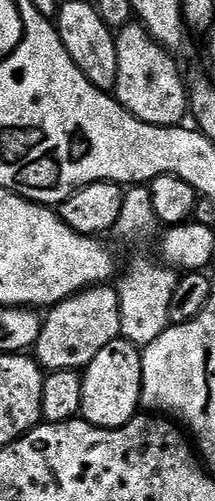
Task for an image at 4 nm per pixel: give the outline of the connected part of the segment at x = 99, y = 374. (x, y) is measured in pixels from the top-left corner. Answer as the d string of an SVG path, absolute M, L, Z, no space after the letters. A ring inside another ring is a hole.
M118 339L110 342L103 350L98 350L94 362L83 369L82 406L80 416L87 424L99 428L121 428L126 426L141 411L140 395L142 394L141 349L129 340Z

